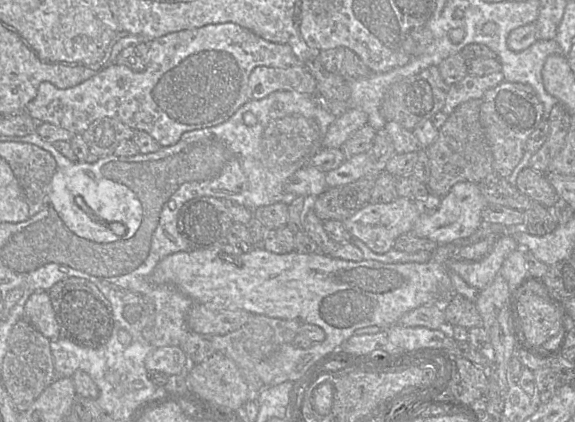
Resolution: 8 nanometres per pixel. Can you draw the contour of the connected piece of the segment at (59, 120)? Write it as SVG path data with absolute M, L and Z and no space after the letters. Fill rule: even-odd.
M235 23L210 24L172 32L154 39L148 46L148 65L144 71L134 71L115 63L70 88L60 89L51 82L42 82L36 97L28 103L25 111L37 122L52 123L75 134L82 134L95 120L115 118L135 131L147 132L160 146L170 146L176 144L185 132L227 121L248 102L249 77L255 68L288 68L299 64L298 57L288 43L268 41Z

